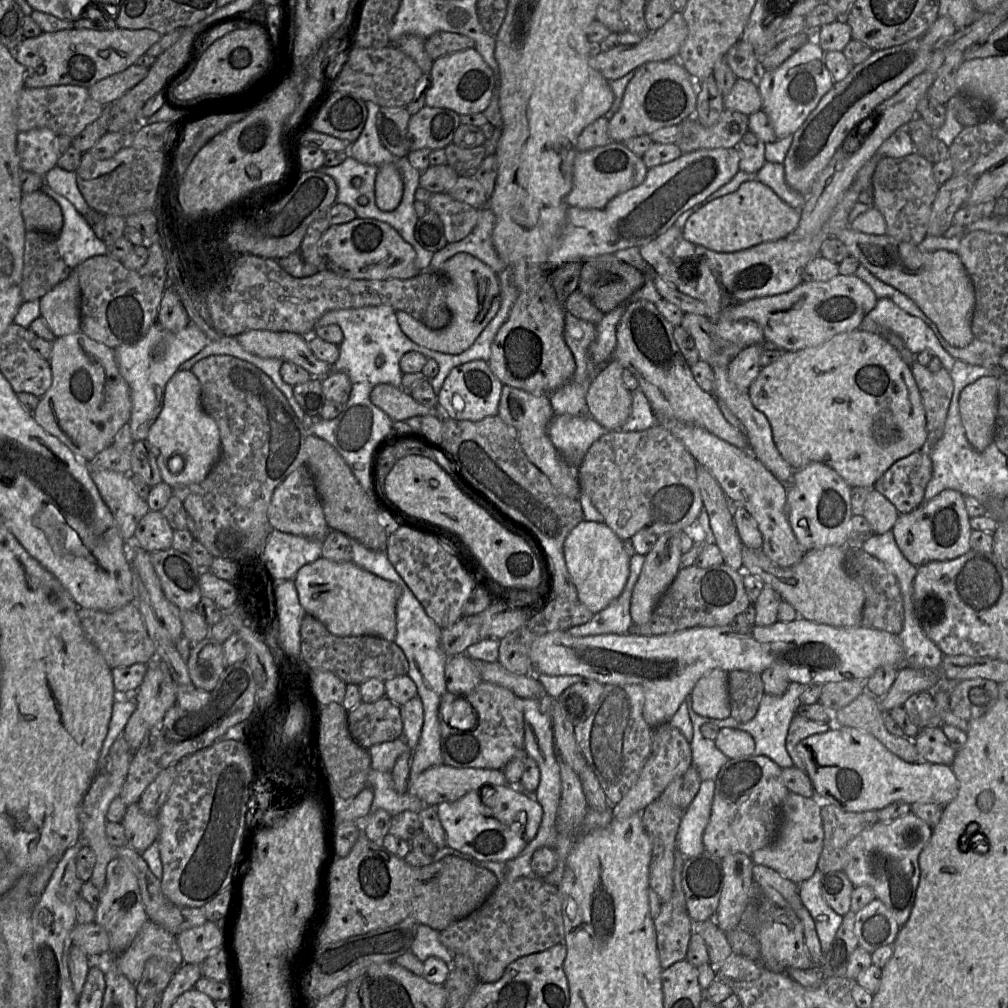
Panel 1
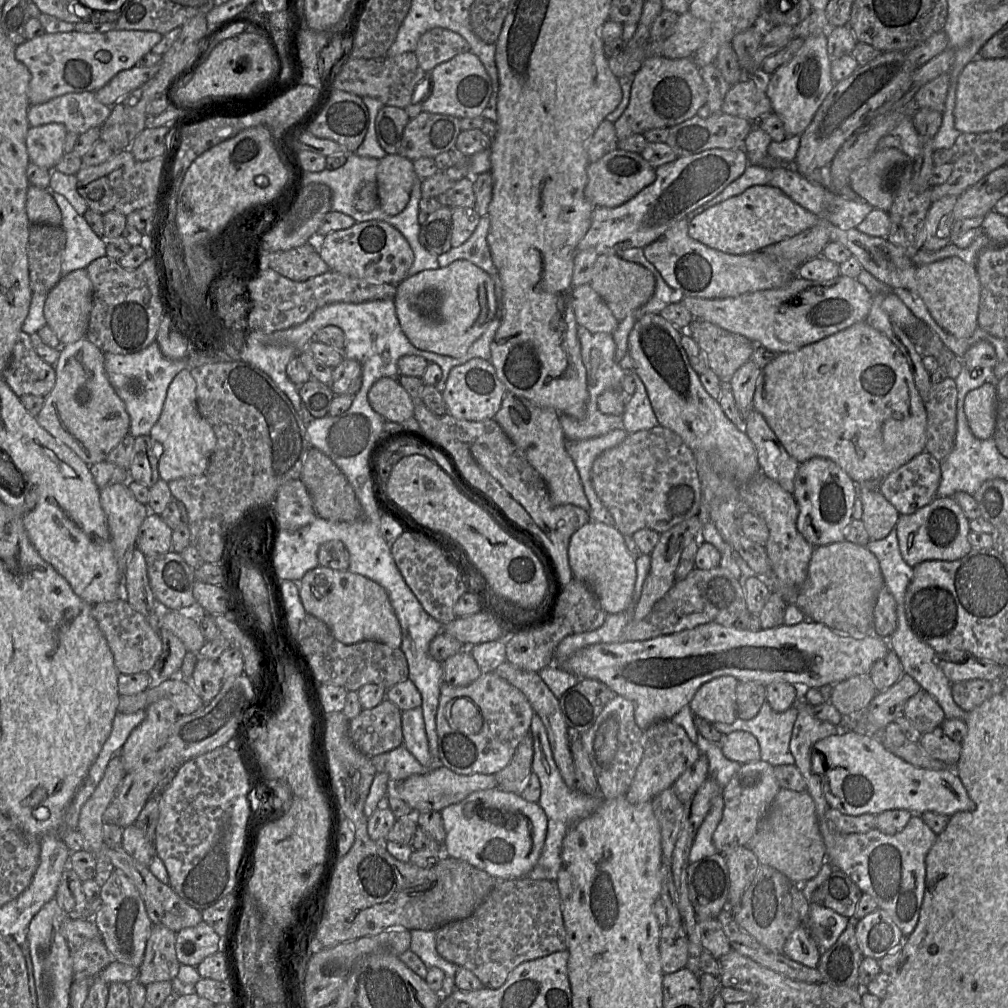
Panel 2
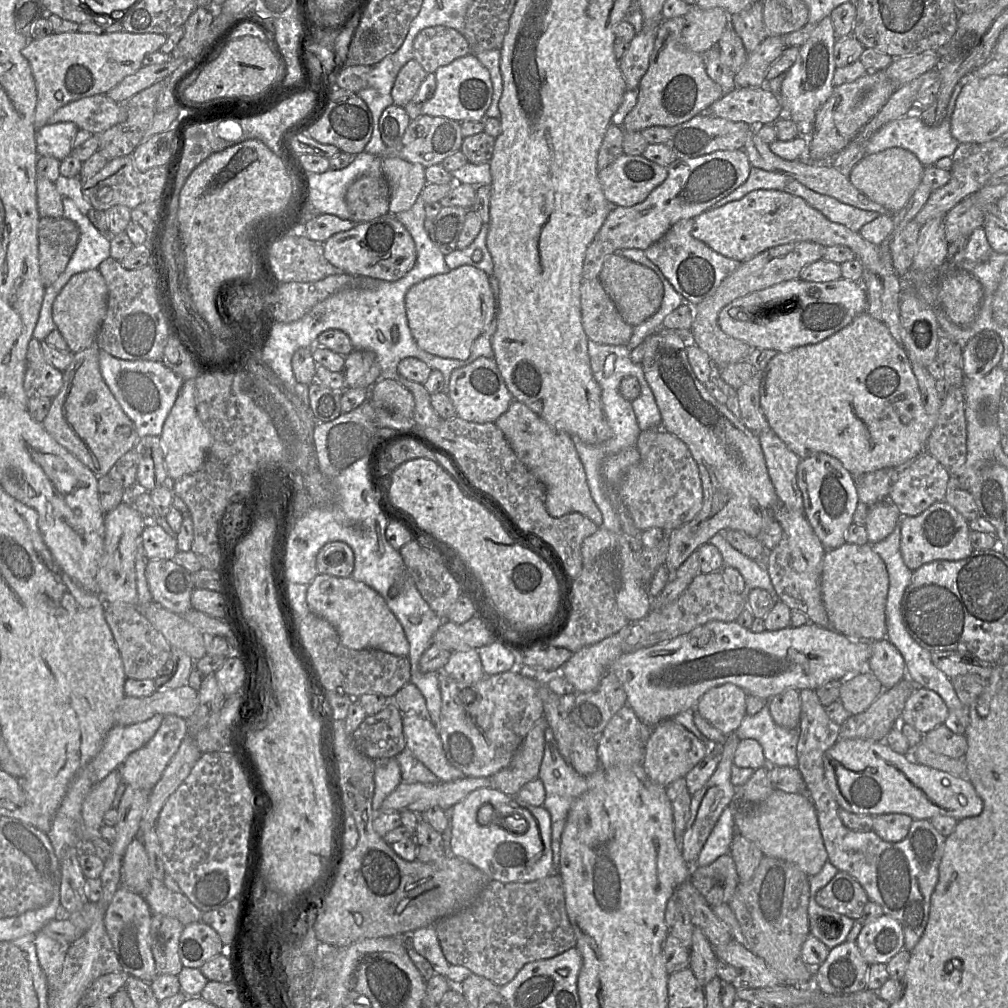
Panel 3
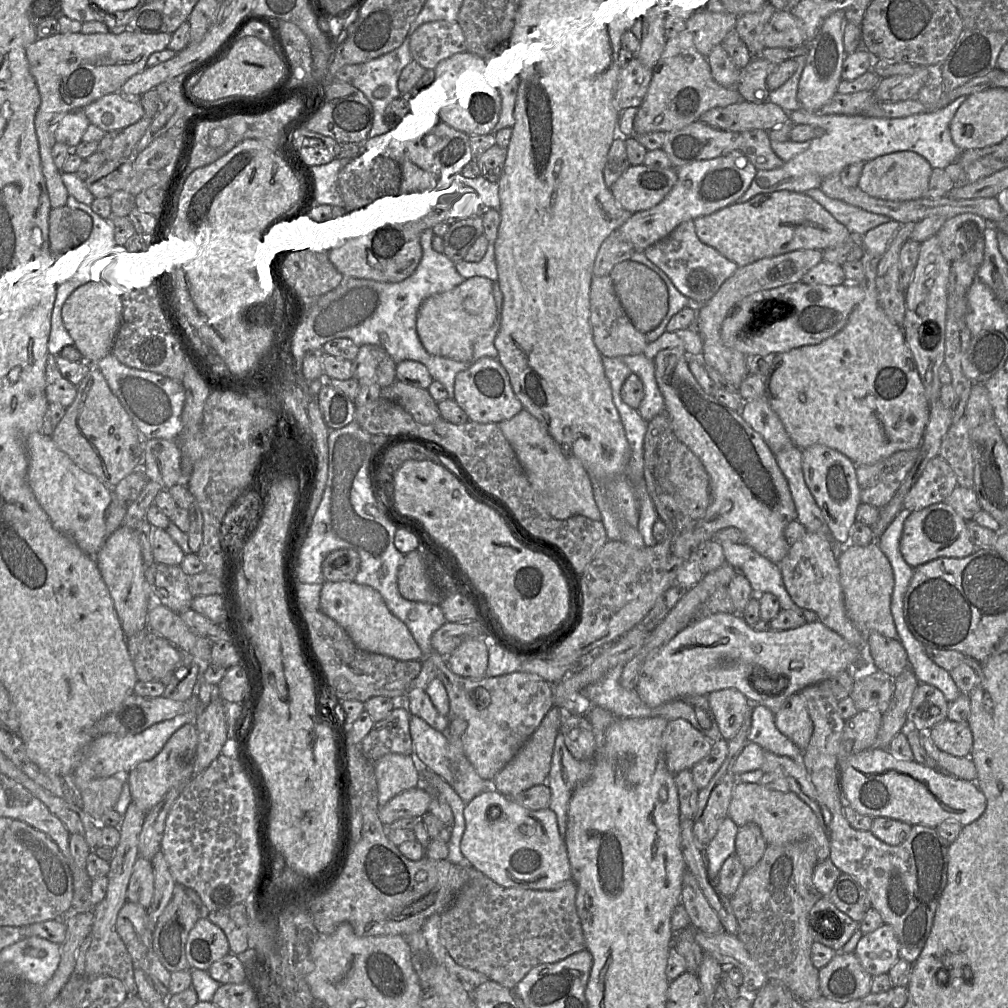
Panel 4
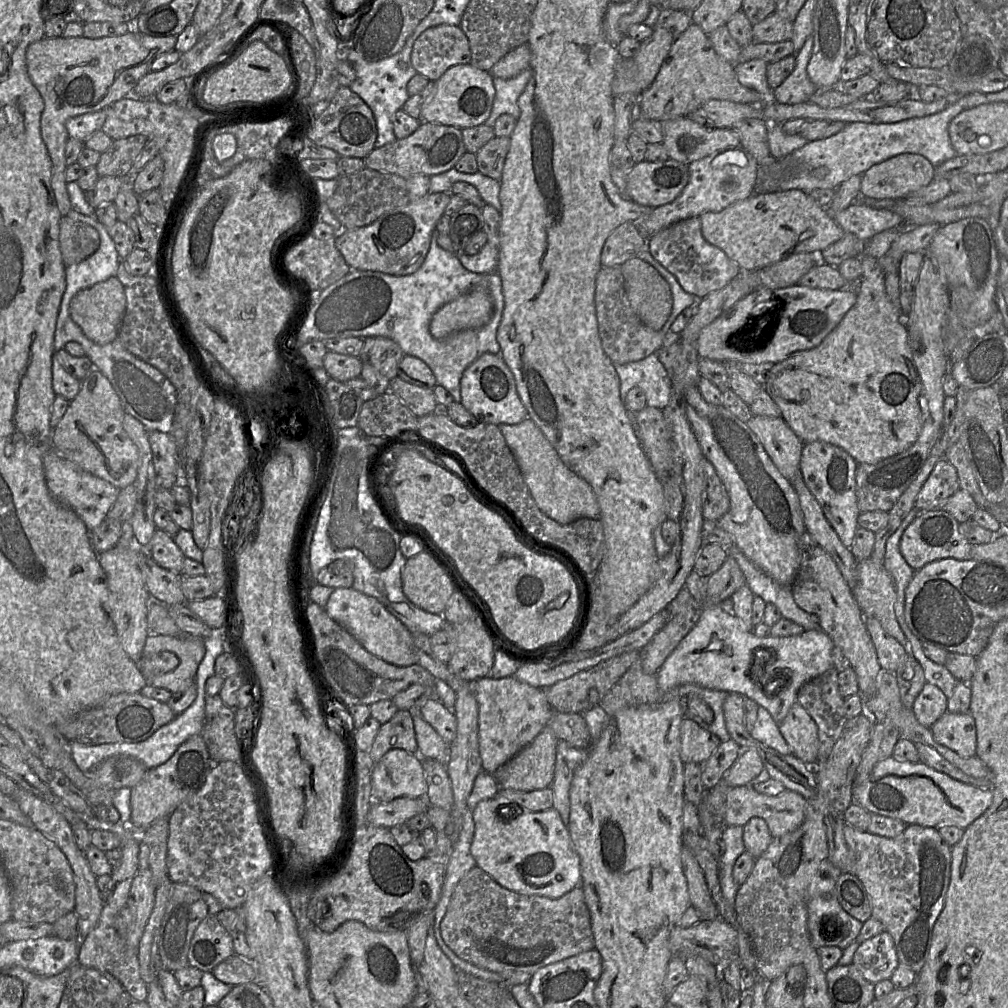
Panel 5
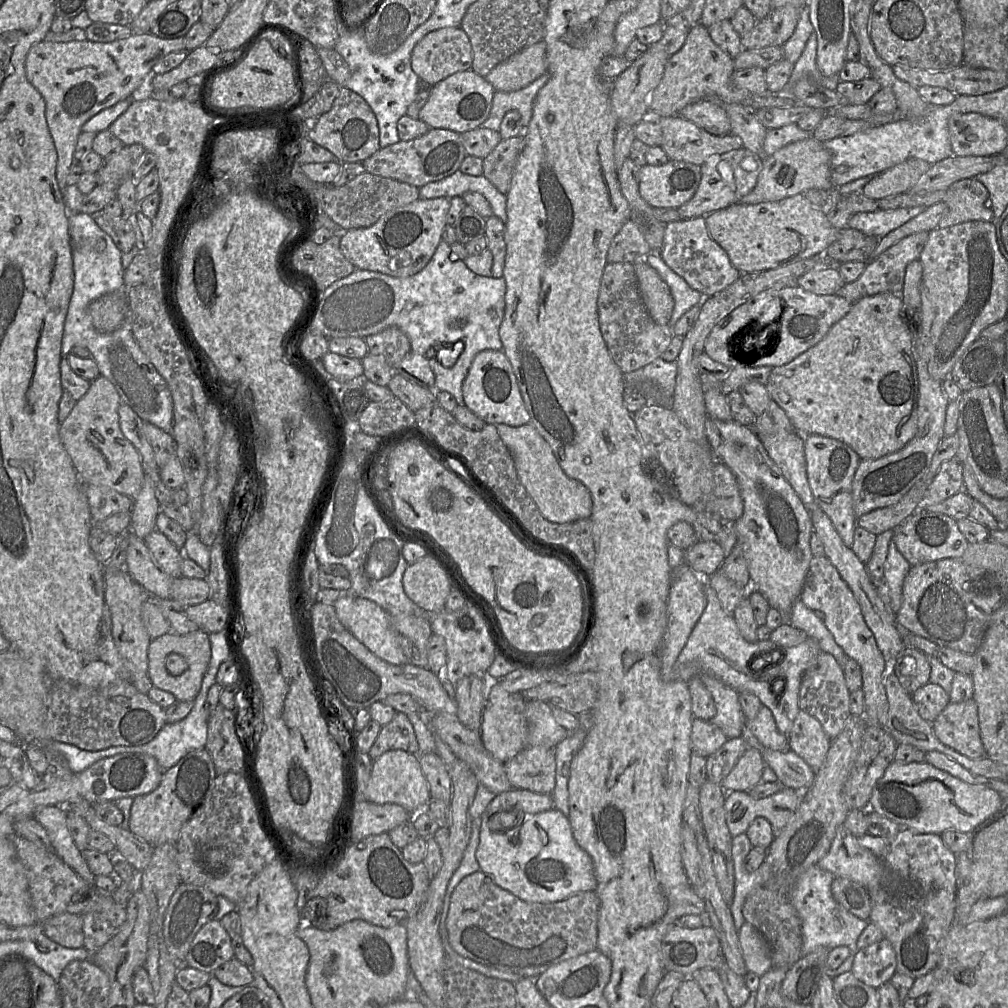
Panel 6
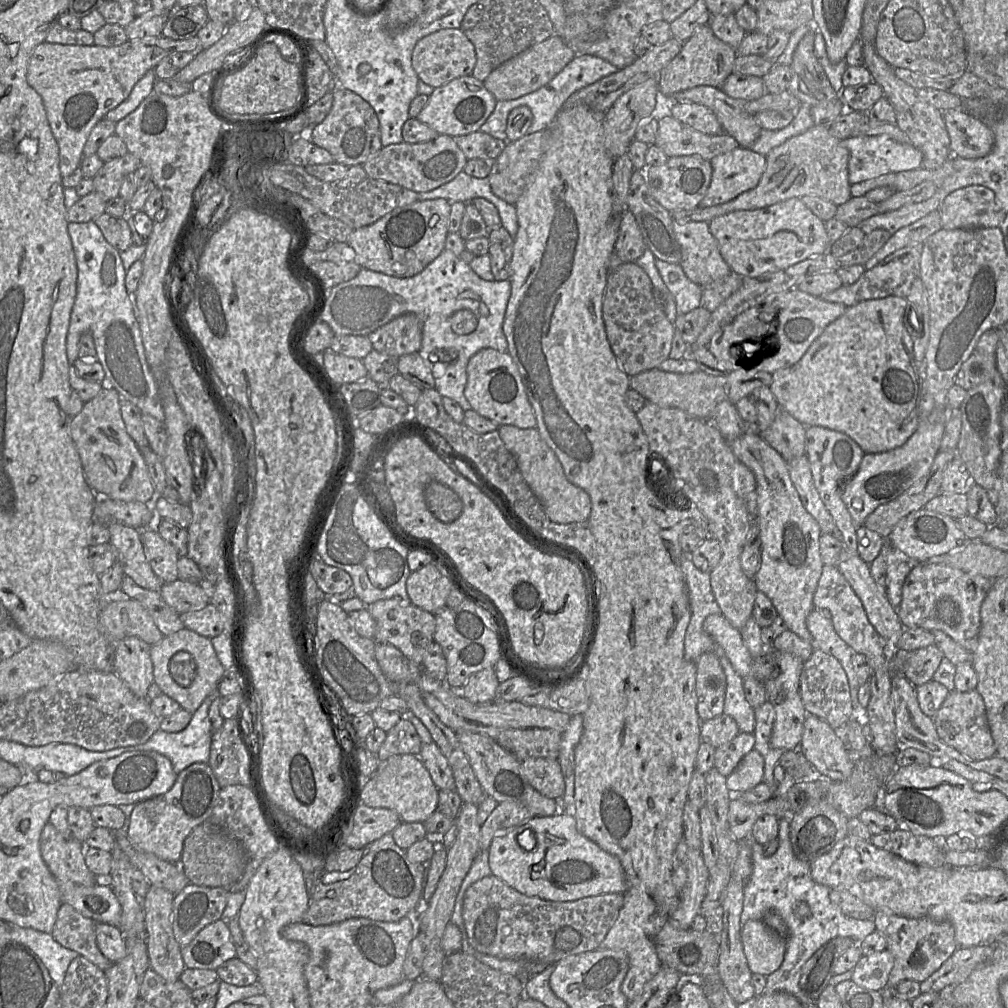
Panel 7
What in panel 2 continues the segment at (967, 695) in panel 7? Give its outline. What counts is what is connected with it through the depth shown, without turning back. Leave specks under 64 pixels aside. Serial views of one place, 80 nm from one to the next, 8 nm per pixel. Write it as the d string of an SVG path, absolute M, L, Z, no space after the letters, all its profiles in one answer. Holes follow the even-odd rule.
M941 726L923 733L918 743L931 757L948 766L955 766L960 758L962 744L949 738Z

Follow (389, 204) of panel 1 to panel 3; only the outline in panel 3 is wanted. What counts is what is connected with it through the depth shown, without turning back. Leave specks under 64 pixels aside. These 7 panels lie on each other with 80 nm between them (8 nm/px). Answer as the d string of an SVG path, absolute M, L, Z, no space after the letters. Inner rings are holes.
M397 157L382 159L382 173L390 188L389 213L409 210L427 184L425 167Z

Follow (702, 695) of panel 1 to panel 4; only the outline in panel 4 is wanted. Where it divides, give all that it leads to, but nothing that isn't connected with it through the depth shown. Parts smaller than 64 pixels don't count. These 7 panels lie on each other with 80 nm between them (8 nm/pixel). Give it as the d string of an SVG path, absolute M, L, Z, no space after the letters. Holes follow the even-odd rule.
M725 688L709 693L708 702L723 738L732 739L744 721L750 700L735 688Z

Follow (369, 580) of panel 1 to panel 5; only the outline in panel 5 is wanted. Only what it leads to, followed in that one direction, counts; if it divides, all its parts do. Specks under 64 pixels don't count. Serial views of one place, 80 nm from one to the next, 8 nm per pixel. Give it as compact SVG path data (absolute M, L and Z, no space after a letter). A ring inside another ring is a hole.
M353 587L335 588L325 606L329 616L348 630L370 653L398 666L417 663L411 631L376 598Z

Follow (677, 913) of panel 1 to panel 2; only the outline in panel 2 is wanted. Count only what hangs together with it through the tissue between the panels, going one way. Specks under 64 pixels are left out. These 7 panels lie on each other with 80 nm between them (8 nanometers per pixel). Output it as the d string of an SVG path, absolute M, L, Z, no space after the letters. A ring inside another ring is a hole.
M661 926L659 950L662 970L670 974L686 967L689 958L689 940L683 926Z

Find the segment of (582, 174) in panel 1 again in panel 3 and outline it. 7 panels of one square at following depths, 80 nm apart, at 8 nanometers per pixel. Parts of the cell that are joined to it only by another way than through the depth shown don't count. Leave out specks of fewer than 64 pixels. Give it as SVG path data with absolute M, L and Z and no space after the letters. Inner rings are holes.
M625 153L598 172L603 193L613 207L630 207L643 202L667 175L667 167L643 155Z

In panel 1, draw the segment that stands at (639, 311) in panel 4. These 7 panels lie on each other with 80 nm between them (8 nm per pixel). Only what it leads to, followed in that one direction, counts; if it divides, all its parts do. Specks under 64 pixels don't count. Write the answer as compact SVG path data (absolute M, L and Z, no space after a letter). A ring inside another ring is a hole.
M604 254L583 260L577 290L588 297L603 313L624 304L645 282L645 275L637 268L617 259L614 254Z

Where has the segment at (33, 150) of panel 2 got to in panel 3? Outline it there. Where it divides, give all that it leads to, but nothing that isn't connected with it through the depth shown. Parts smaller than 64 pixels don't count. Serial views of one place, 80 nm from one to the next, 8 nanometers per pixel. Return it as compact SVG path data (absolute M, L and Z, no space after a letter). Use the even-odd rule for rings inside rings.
M72 122L46 124L36 131L39 157L51 156L62 161L73 151L73 140L79 128Z

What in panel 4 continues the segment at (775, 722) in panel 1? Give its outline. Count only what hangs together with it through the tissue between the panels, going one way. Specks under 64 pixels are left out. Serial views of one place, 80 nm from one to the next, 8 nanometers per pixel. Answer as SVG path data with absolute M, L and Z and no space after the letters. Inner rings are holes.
M756 704L754 707L747 739L759 744L764 750L802 763L802 751L778 730L774 713L764 705Z

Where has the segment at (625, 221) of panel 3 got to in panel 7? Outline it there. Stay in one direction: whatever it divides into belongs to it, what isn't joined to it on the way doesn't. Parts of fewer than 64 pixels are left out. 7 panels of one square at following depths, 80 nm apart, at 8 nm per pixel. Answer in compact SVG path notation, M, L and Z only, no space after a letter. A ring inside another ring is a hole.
M738 147L712 158L710 164L711 182L698 207L723 204L755 188L766 169L766 156Z

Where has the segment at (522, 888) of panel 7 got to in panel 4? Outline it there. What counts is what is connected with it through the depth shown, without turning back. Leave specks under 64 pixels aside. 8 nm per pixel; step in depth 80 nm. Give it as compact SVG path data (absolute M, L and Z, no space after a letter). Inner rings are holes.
M491 787L466 803L463 814L465 831L460 842L461 852L475 869L497 884L503 887L551 890L572 880L565 840L559 832L557 816L551 809L530 810Z

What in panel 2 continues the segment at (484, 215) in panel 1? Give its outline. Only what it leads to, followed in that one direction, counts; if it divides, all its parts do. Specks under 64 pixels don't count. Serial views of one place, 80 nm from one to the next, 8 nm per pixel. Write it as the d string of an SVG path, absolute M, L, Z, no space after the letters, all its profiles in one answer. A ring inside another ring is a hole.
M489 215L480 217L480 221L470 238L458 247L452 247L448 252L438 255L440 267L446 267L456 260L468 260L483 269L489 275L498 273L492 261L487 235L490 228Z

